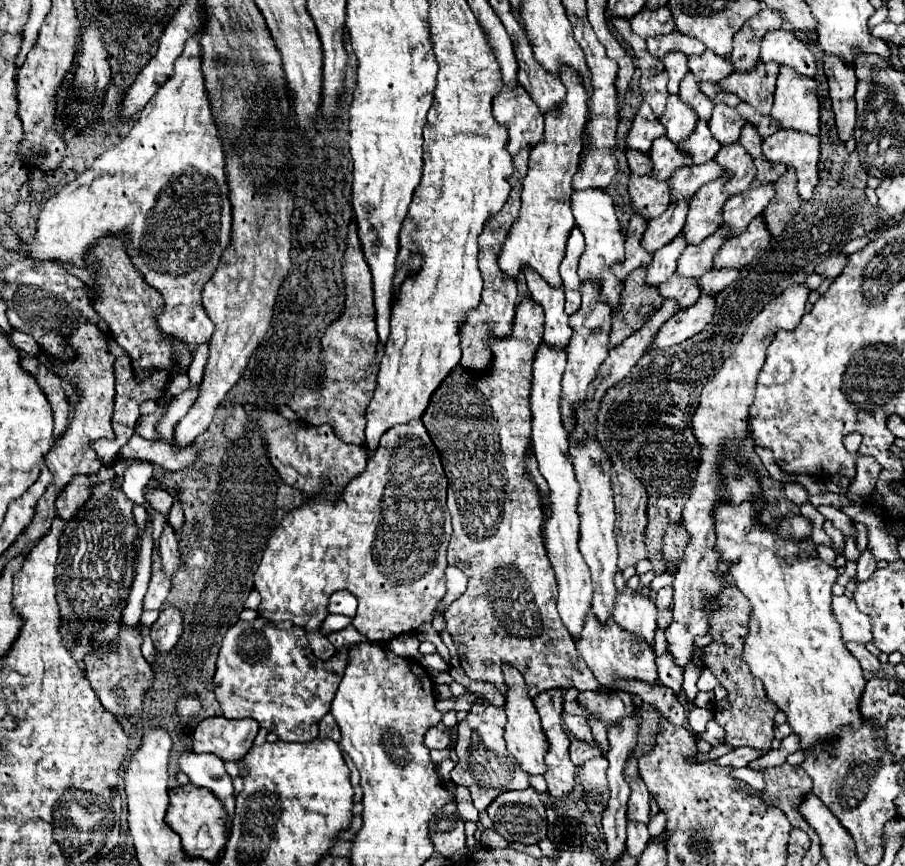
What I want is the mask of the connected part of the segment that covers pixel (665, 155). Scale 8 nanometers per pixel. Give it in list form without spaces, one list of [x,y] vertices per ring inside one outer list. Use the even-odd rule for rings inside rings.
[[[666,135],[658,137],[658,141],[654,141],[654,145],[650,149],[650,159],[654,163],[654,177],[660,181],[672,177],[672,173],[678,167],[692,165],[690,157],[686,157],[686,153],[682,153],[680,145],[674,145]]]

